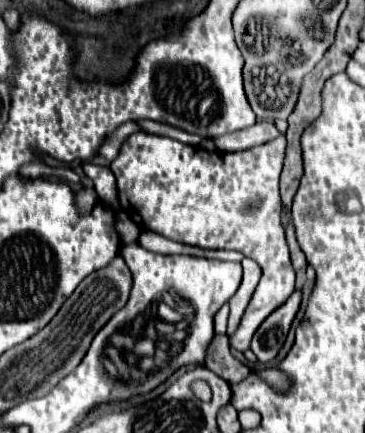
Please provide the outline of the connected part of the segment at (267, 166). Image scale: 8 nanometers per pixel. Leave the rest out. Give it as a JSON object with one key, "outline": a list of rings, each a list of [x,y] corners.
{"outline":[[[137,132],[125,140],[119,156],[111,162],[111,172],[117,178],[119,202],[123,210],[141,230],[153,230],[169,240],[199,248],[229,248],[239,250],[247,258],[253,258],[261,270],[261,282],[241,318],[237,330],[229,336],[231,348],[243,352],[249,348],[251,336],[261,322],[279,308],[295,290],[295,270],[289,260],[289,248],[285,242],[285,230],[281,226],[281,198],[279,198],[279,174],[283,170],[287,140],[279,136],[263,146],[245,152],[207,152],[199,146],[187,146],[167,136]]]}

